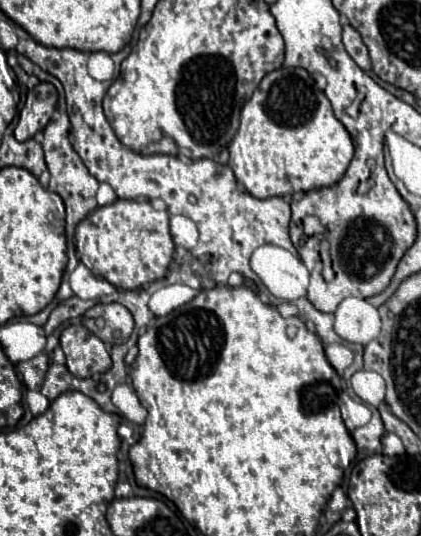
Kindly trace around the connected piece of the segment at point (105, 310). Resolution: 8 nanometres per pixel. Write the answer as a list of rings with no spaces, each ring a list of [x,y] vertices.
[[[97,303],[83,315],[81,323],[109,345],[125,343],[135,327],[133,315],[121,303]]]

